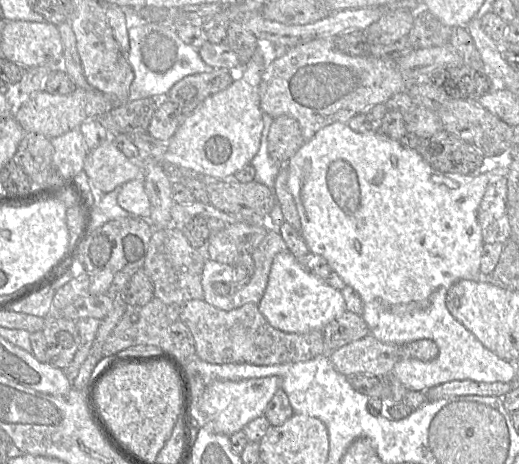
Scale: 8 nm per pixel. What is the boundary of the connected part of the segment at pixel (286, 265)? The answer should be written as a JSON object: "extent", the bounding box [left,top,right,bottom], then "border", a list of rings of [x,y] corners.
{"extent":[258,250,347,333],"border":[[[289,250],[274,257],[258,308],[271,326],[286,333],[323,331],[327,324],[347,311],[341,291],[306,270]]]}

